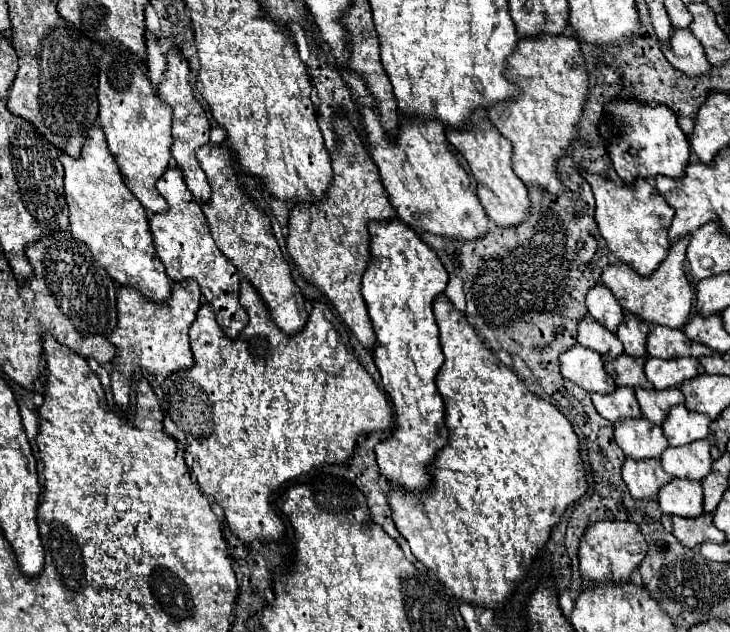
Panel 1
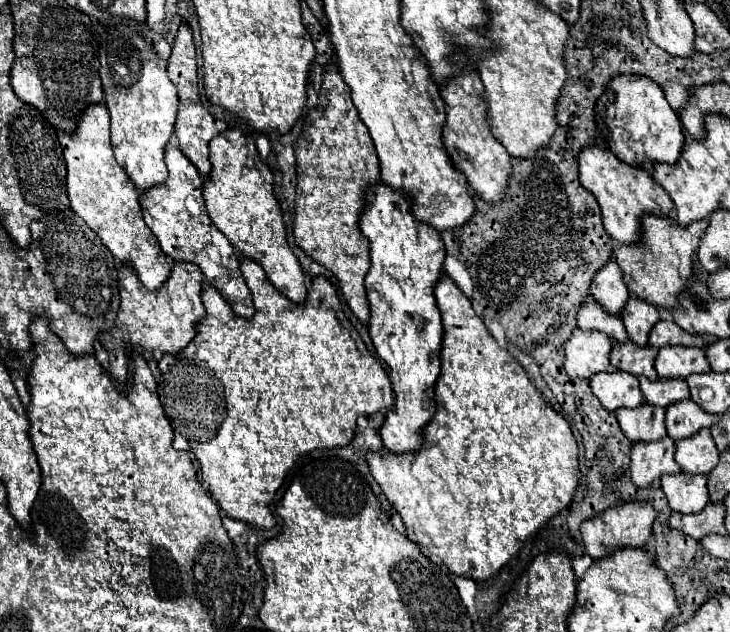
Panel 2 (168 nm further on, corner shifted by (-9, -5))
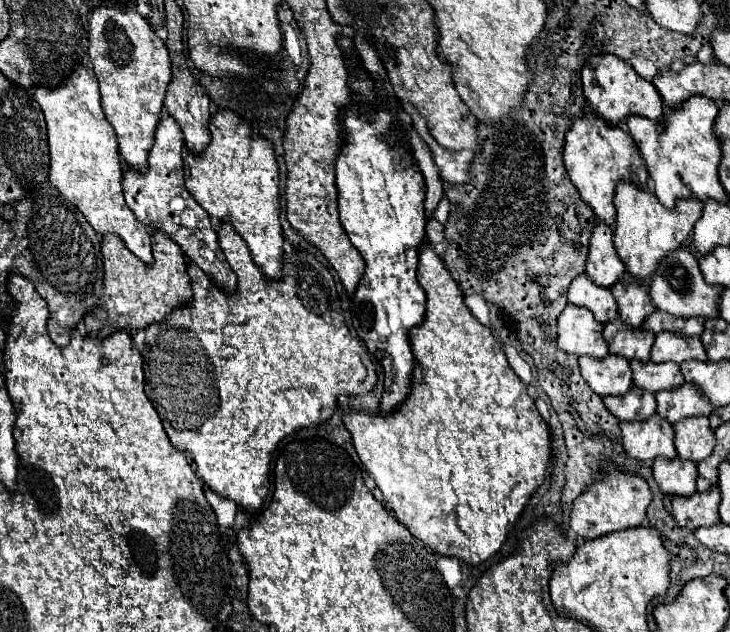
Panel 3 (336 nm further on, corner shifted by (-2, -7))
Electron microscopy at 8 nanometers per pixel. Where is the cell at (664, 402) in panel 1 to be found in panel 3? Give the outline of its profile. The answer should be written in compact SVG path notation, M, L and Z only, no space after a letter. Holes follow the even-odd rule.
M632 361L630 367L634 373L634 385L650 393L658 393L662 389L676 389L684 383L680 365L672 361L668 363L648 361L646 365L642 365L642 361Z

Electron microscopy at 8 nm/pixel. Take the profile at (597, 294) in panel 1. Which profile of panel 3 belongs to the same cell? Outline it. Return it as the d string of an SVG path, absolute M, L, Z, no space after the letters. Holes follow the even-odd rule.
M596 221L590 235L586 273L600 287L612 287L624 273L624 263L612 243L612 229L602 221Z

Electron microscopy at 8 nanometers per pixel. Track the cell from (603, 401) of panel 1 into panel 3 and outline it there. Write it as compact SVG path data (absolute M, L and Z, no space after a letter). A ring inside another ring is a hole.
M608 353L602 361L594 361L592 357L578 357L578 361L582 377L600 397L624 395L632 387L630 363L624 357Z

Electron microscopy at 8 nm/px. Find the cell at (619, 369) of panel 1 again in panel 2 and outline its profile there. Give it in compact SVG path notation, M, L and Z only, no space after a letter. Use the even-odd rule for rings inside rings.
M613 343L611 351L611 365L615 369L621 369L625 373L631 373L635 377L645 375L647 379L657 379L653 361L657 357L657 349L647 345L647 347L637 347L635 343Z

